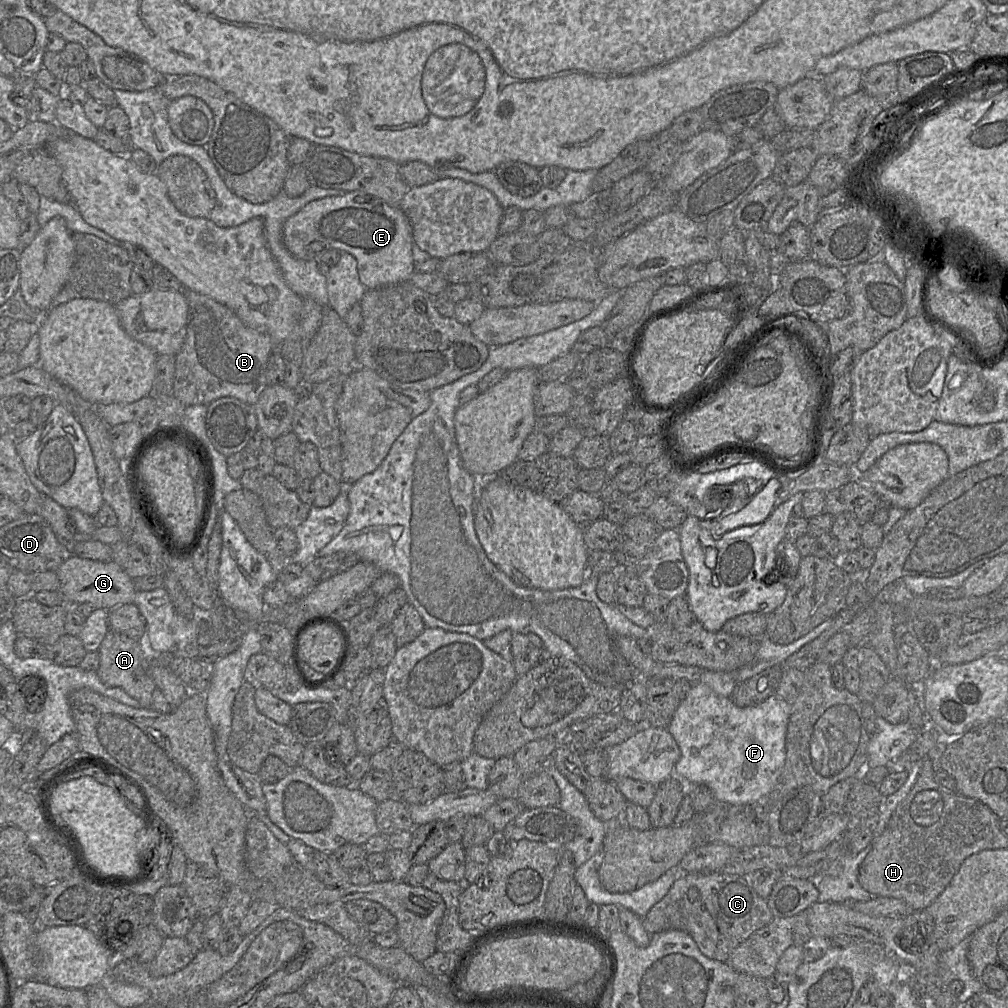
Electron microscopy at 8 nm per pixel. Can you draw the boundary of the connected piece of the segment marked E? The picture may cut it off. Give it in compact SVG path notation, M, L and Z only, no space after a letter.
M361 191L309 202L285 221L283 243L294 257L303 260L317 258L320 252L327 249L348 252L356 258L359 279L367 289L410 281L416 272L412 255L413 230L408 217L400 207L391 207L382 199Z

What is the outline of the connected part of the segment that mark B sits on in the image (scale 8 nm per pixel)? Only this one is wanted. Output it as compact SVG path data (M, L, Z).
M183 289L188 303L186 336L182 348L175 355L174 395L185 407L204 404L221 397L234 397L254 405L261 392L268 386L265 368L268 357L276 347L271 337L246 326L238 316L225 305L198 292Z

